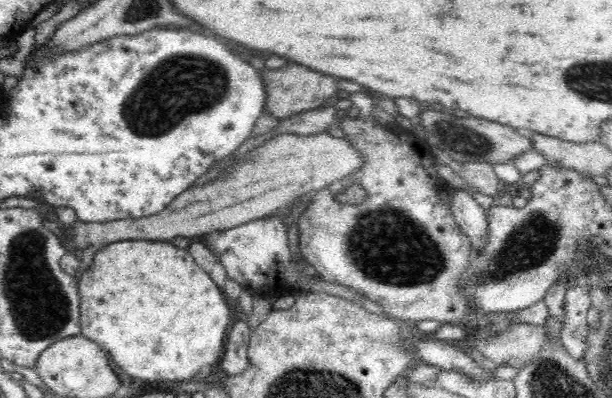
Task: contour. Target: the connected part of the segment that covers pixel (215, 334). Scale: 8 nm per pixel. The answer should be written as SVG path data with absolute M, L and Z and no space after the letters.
M127 240L118 241L103 248L98 249L96 256L93 258L92 265L84 270L78 281L80 312L81 312L81 334L88 337L89 340L96 342L100 347L110 355L116 367L124 370L124 373L136 379L144 381L184 381L192 379L202 368L216 366L220 357L224 355L224 343L226 341L226 329L230 321L230 307L228 307L227 297L216 283L200 269L196 267L194 259L186 249L178 249L171 242Z

